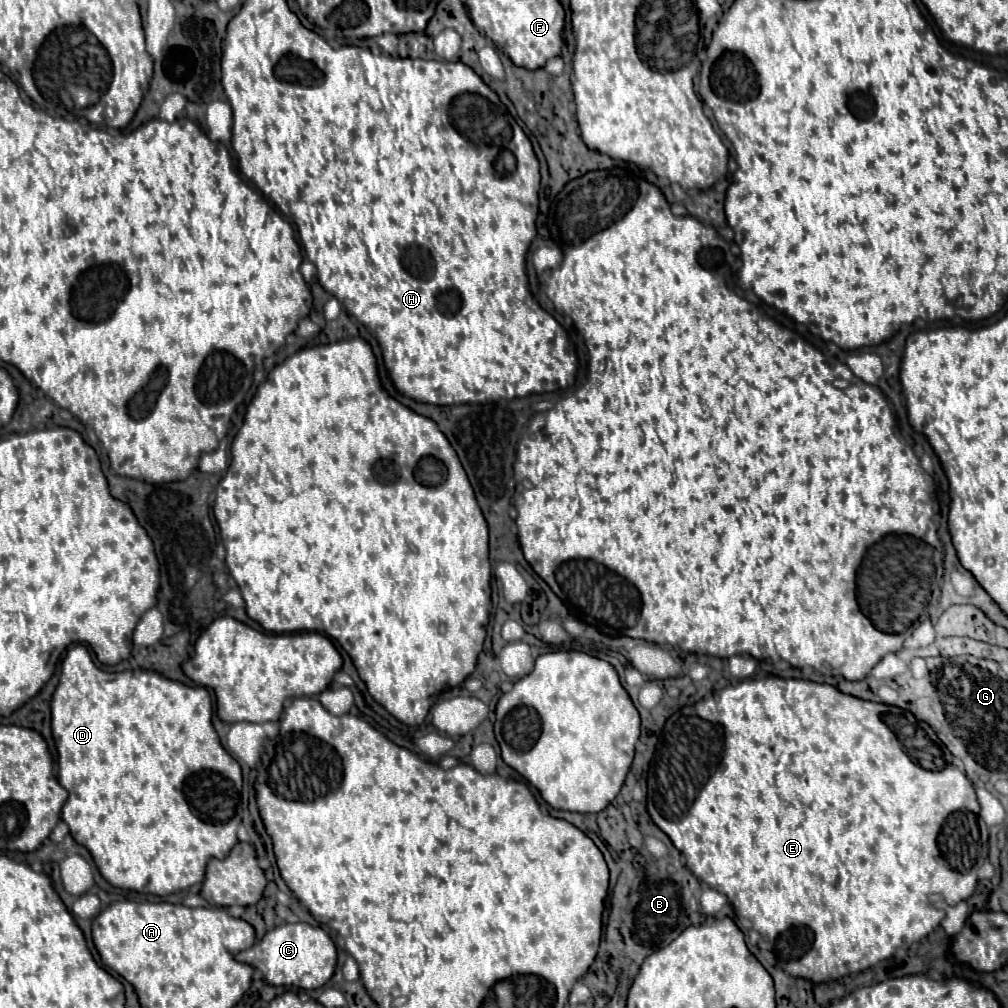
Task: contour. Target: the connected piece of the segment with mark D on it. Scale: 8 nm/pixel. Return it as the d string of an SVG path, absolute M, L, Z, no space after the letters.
M78 644L68 650L64 662L62 662L62 676L56 686L56 692L50 702L52 710L52 736L56 742L58 752L58 782L68 790L68 800L62 808L62 820L68 824L72 838L86 846L100 870L100 874L118 888L124 890L136 890L144 894L156 894L156 896L168 896L172 892L180 892L190 888L192 884L200 884L204 880L204 868L210 858L226 858L234 844L238 842L236 830L240 824L238 816L238 802L240 802L240 790L242 790L242 770L240 764L222 748L216 730L212 728L212 700L206 688L202 686L184 686L180 682L172 682L168 678L162 678L156 672L148 670L126 670L118 674L102 672L94 666L86 646Z

